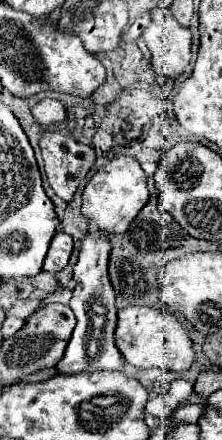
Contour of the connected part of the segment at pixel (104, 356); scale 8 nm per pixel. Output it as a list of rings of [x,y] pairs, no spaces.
[[[87,234],[81,246],[79,260],[73,270],[73,298],[69,302],[75,312],[77,326],[67,344],[65,356],[57,364],[57,372],[61,374],[79,374],[93,370],[115,370],[125,372],[125,360],[119,348],[115,346],[115,328],[117,328],[117,310],[115,310],[115,292],[107,276],[107,258],[109,258],[109,242],[95,234]]]

